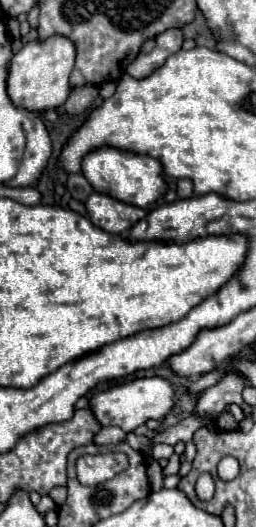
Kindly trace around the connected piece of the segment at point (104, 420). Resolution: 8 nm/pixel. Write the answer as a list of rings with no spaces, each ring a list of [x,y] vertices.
[[[153,376],[153,378],[137,378],[133,382],[125,382],[119,386],[113,386],[105,392],[99,392],[91,398],[91,410],[95,418],[103,426],[119,426],[125,432],[133,432],[137,426],[145,424],[147,420],[161,420],[165,418],[177,404],[175,388],[169,380]]]

